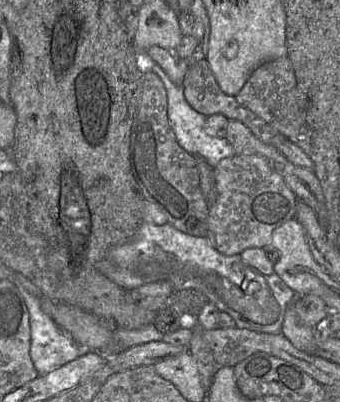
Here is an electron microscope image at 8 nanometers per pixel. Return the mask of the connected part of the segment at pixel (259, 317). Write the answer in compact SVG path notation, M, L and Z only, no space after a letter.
M144 221L136 237L129 243L111 248L106 257L96 264L96 270L126 291L159 281L169 283L172 292L197 289L218 308L219 312L228 313L234 319L237 328L260 333L280 332L286 308L297 297L276 273L262 274L244 264L240 254L226 256L214 249L206 237L184 233L169 222L156 225Z

